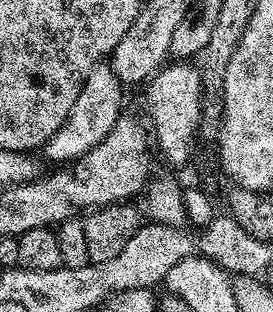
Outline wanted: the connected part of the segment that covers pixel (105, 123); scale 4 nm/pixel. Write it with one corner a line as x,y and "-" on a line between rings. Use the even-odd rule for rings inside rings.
104,61
97,63
82,85
81,95
72,106
62,129
58,129
58,133
54,133
54,137
50,137
50,141
44,144
43,158
53,159
56,165
68,165
73,161
83,160
86,152
94,149
94,145
98,145
102,137
106,137
106,133
110,133
110,129
114,129
114,125
120,120
125,110
124,91
125,84
112,72
111,66

